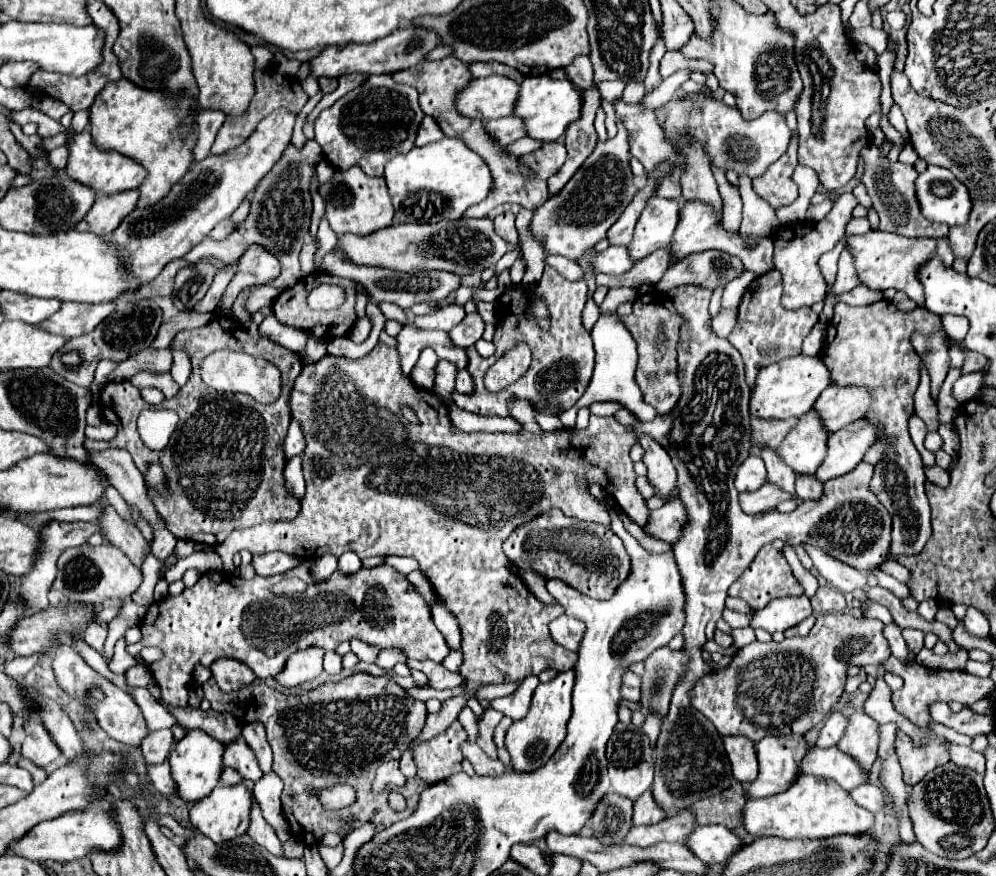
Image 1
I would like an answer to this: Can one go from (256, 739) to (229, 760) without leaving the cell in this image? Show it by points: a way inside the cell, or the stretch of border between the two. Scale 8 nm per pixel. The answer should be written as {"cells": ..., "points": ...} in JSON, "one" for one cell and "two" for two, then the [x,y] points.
{"cells":"two","points":[[241,737],[256,755],[256,760],[263,775]]}

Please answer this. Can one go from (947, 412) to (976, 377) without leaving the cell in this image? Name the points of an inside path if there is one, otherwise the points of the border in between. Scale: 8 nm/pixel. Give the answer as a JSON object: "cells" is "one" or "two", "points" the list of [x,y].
{"cells":"two","points":[[960,404],[954,400],[952,390],[962,374]]}

